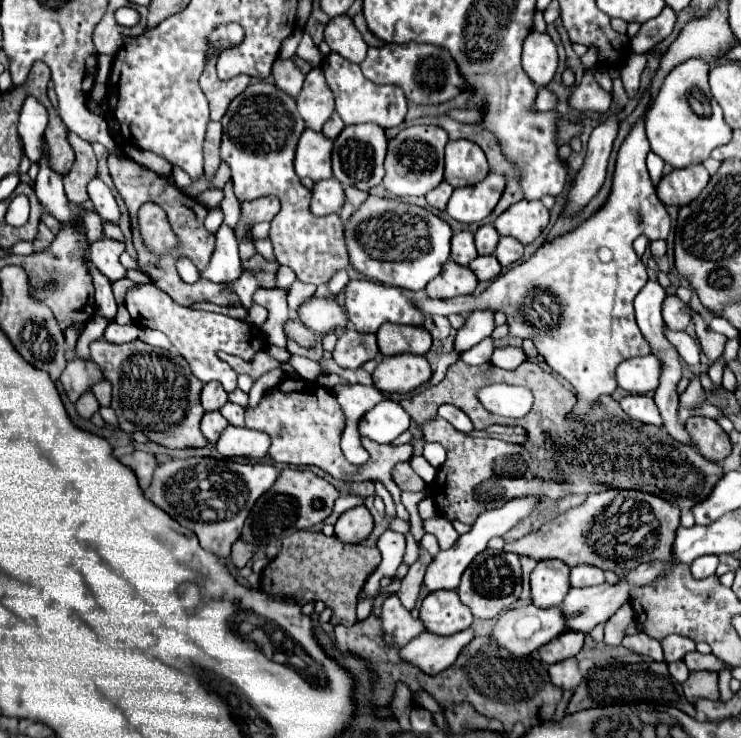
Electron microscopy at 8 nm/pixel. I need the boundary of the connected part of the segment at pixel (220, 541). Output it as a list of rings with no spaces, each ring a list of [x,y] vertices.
[[[190,457],[170,459],[162,463],[152,485],[144,495],[174,517],[180,525],[192,529],[206,551],[226,559],[232,543],[240,537],[244,521],[262,493],[266,493],[278,479],[280,469],[274,463],[236,463],[230,459]]]

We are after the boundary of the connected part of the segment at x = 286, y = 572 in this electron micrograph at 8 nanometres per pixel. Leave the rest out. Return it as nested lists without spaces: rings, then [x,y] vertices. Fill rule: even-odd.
[[[298,531],[282,541],[282,551],[272,559],[262,571],[262,591],[268,595],[292,597],[298,603],[302,601],[324,601],[326,607],[334,609],[334,625],[354,625],[356,623],[356,601],[366,583],[366,579],[380,565],[382,555],[378,547],[366,545],[344,545],[336,537],[326,537],[322,531]]]

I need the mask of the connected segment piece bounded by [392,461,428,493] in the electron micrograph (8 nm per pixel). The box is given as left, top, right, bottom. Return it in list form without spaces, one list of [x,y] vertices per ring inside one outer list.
[[[402,461],[394,467],[392,471],[392,479],[396,481],[396,485],[402,489],[402,491],[426,491],[428,485],[422,481],[422,477],[418,477],[414,473],[414,469],[410,467],[410,461]]]

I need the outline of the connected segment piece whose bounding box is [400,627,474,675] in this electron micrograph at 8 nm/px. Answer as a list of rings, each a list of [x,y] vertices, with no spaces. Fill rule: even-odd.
[[[468,627],[454,635],[436,635],[424,631],[410,643],[406,643],[400,649],[400,655],[408,663],[418,665],[424,673],[436,675],[442,669],[450,667],[456,661],[460,649],[468,645],[472,639],[474,639],[474,627]]]

